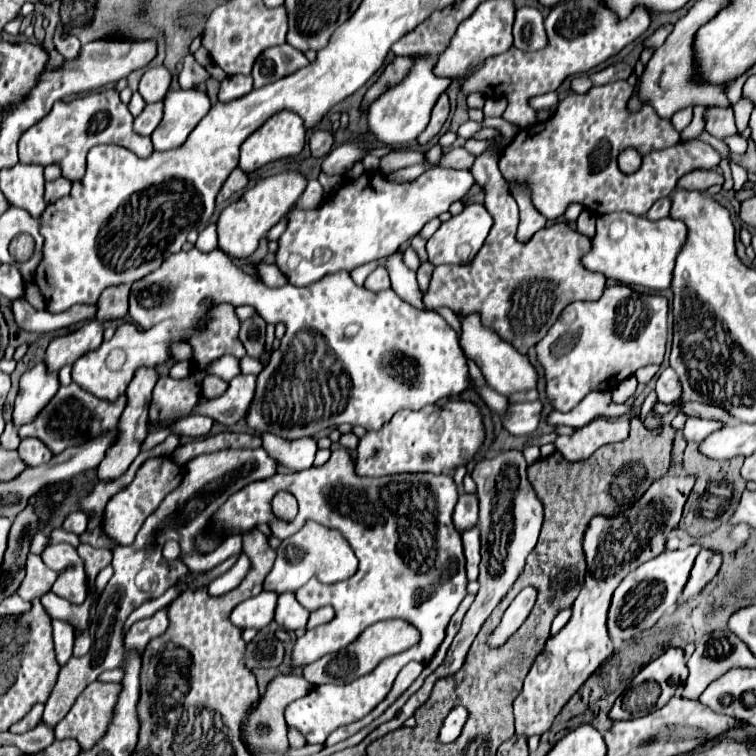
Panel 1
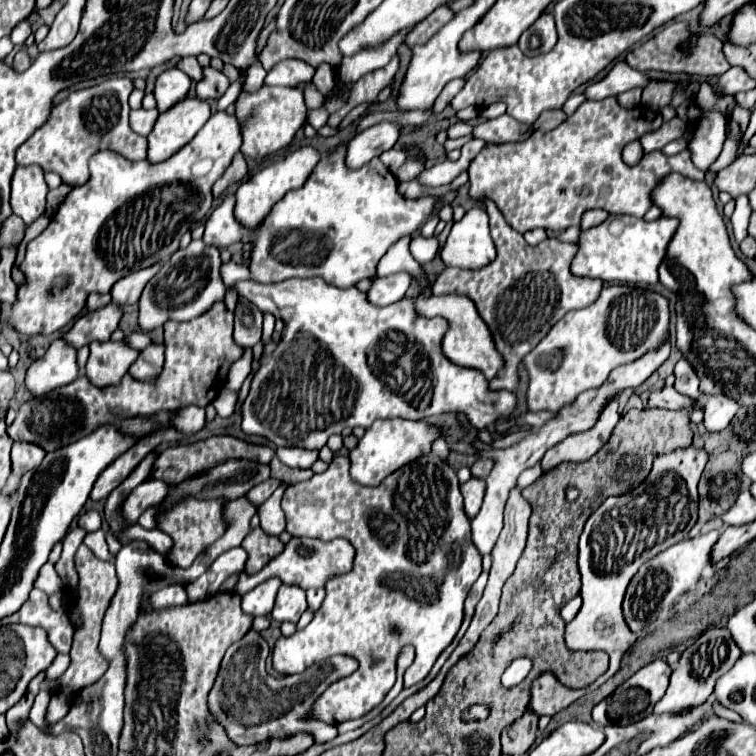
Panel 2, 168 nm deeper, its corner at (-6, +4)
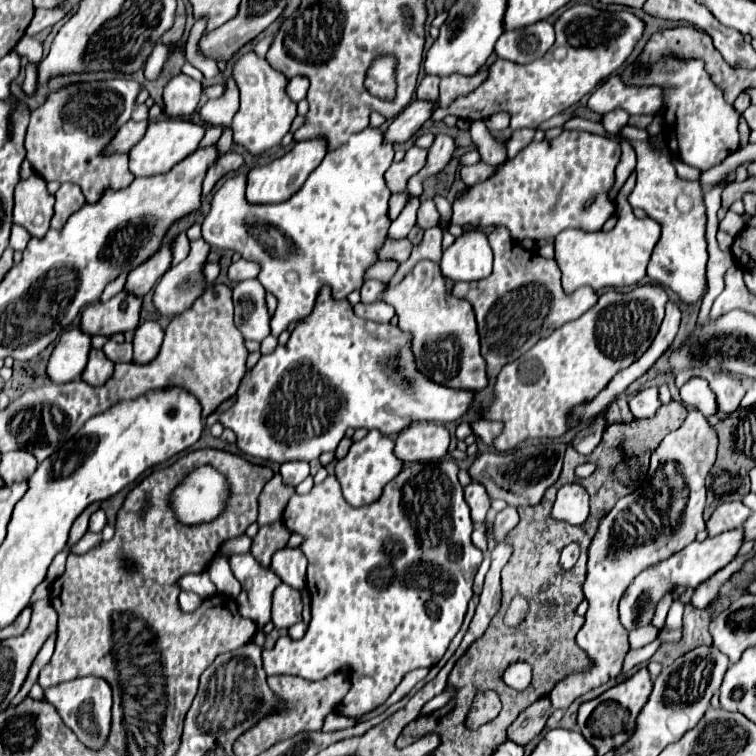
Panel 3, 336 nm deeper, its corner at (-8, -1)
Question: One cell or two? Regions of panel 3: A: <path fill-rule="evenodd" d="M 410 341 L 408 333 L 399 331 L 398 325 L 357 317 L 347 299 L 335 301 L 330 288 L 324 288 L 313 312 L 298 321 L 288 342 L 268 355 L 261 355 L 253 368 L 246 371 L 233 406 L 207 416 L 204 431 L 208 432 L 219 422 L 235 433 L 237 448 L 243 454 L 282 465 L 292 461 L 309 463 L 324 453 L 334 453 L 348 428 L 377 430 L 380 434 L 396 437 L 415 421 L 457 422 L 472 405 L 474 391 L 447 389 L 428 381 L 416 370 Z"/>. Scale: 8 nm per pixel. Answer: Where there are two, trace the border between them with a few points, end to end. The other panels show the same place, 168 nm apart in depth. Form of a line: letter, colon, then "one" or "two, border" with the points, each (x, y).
A: one

